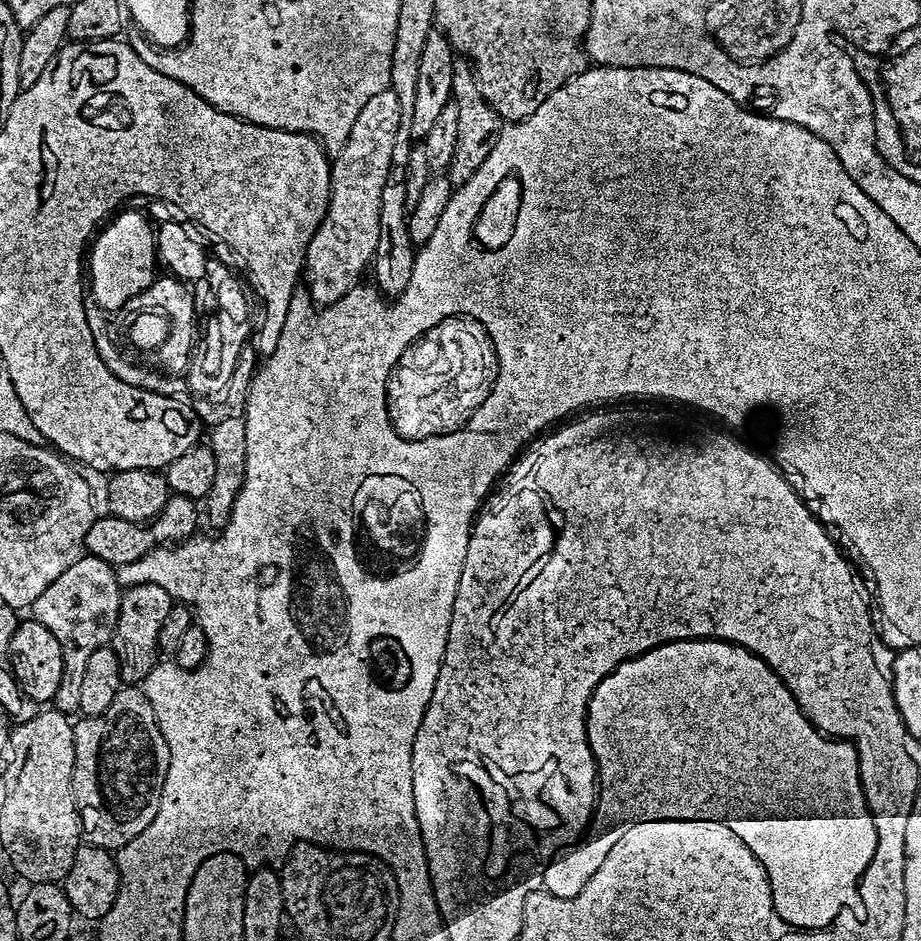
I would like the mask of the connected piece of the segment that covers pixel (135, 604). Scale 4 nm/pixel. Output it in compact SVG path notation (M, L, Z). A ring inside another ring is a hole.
M130 584L120 593L120 611L117 614L116 624L113 626L110 647L120 663L120 679L125 685L140 686L143 685L146 674L158 663L158 645L160 642L160 633L164 630L164 624L168 617L173 615L174 601L172 596L162 590L162 586L157 584Z

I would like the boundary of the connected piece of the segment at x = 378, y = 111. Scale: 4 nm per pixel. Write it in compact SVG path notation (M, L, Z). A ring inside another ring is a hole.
M389 90L382 94L374 94L374 98L370 98L370 102L366 102L366 106L362 106L362 110L358 110L358 118L354 118L354 130L350 130L350 138L346 138L346 142L342 146L342 150L335 153L332 165L332 193L328 199L328 212L322 218L322 222L318 226L318 230L314 234L314 238L308 243L308 255L306 257L306 284L308 280L308 288L312 291L312 296L317 300L317 305L327 306L334 303L338 298L342 298L350 289L357 287L361 283L360 275L364 271L369 271L370 265L373 263L375 248L378 246L379 232L381 230L382 216L380 211L384 208L384 187L388 184L388 171L392 168L392 155L396 152L396 139L400 136L400 128L402 132L402 116L400 120L400 100L394 94L395 91Z

